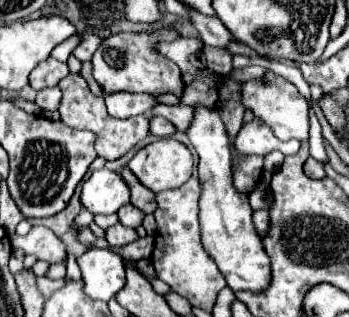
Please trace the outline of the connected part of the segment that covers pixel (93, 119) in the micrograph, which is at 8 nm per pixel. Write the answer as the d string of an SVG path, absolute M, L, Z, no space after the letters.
M68 74L66 78L62 78L58 82L58 88L62 90L62 104L60 104L60 110L58 110L60 116L62 116L62 122L66 126L72 126L72 128L94 132L98 136L98 140L94 142L94 148L96 148L98 156L102 156L106 160L116 160L148 136L150 130L148 130L148 118L146 116L132 116L132 118L126 118L126 120L112 118L106 112L104 98L94 96L90 92L86 80L80 74Z

